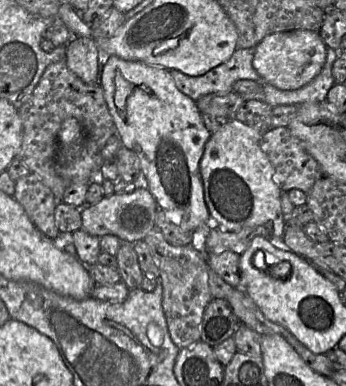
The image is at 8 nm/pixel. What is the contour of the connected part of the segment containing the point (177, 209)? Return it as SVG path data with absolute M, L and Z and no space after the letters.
M108 56L103 67L100 85L113 117L115 134L122 146L137 155L141 171L148 181L148 191L174 224L185 231L194 232L210 220L200 175L200 161L211 132L205 127L196 102L177 89L169 70L124 60L117 56Z

